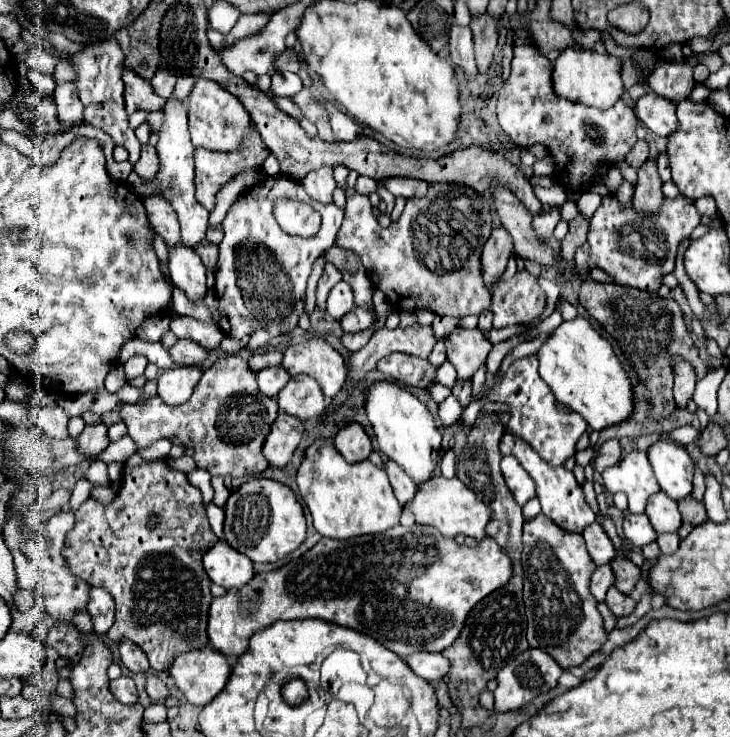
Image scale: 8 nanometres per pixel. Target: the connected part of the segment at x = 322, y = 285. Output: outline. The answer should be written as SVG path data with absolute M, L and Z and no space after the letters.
M331 263L325 265L323 275L321 275L321 279L319 279L319 285L317 285L317 307L319 307L319 309L325 307L325 299L327 299L329 291L333 289L333 285L337 285L337 283L341 281L341 277L343 277L341 271L337 271Z

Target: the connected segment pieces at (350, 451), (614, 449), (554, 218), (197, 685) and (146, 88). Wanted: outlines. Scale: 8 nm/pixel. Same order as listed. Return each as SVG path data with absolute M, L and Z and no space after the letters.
M351 423L343 427L335 437L335 449L345 457L349 463L359 463L369 457L373 451L371 439L367 437L365 429L359 423Z
M609 439L609 441L605 441L605 443L599 447L593 465L595 465L595 469L597 469L599 473L603 473L607 467L613 467L613 465L619 463L619 461L621 461L619 441L617 441L617 439Z
M553 207L551 211L533 217L533 229L543 241L549 241L553 237L553 229L557 227L559 221L561 221L561 209Z
M205 647L179 655L167 675L175 679L177 687L191 705L205 707L223 691L231 675L231 665L221 653Z
M125 69L123 71L123 81L125 81L125 109L127 113L135 111L161 111L165 105L163 97L157 97L151 89L151 83L135 75L133 71Z

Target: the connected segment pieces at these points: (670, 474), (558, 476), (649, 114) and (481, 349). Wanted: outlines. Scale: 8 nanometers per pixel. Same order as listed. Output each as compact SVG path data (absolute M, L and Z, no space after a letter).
M657 441L647 455L661 491L673 501L685 499L693 489L693 459L685 447L673 441Z
M509 433L503 435L499 447L501 447L501 455L513 455L515 459L519 459L521 467L531 475L537 487L541 513L549 517L557 527L561 527L567 533L583 533L583 529L595 521L595 513L587 505L583 497L583 489L579 487L571 471L567 471L565 467L551 467L549 463L543 463L543 459L531 449L529 443L523 443L523 439L515 439L515 435L509 435Z
M655 93L643 95L635 105L635 115L643 125L647 125L655 135L669 137L677 127L677 115L675 115L675 103L669 99L661 99Z
M456 328L445 339L447 359L459 371L459 377L471 377L485 363L492 346L478 328Z

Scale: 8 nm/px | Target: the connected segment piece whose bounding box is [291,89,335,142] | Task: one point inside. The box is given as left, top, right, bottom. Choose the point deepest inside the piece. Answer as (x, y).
(303, 100)

